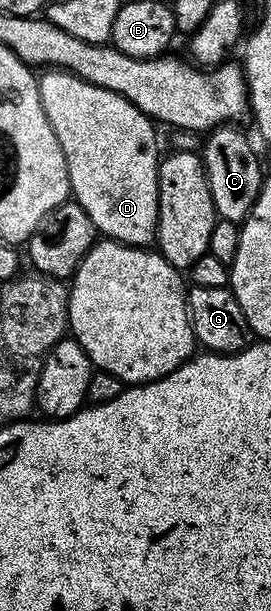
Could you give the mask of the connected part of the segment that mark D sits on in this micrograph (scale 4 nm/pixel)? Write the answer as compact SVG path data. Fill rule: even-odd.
M50 68L43 71L39 75L38 84L43 110L66 157L68 183L73 199L90 216L91 222L103 237L128 246L146 248L153 245L158 220L157 168L160 159L157 127L153 119L117 93L82 81L65 70Z

